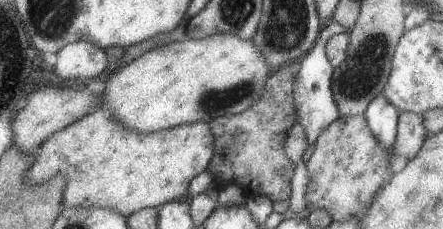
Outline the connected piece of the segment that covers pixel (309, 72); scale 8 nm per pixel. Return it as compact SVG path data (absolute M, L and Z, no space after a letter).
M329 19L322 24L317 41L312 45L311 51L308 51L299 60L299 69L293 84L293 101L295 111L297 112L297 123L301 125L305 132L305 141L307 145L315 143L321 130L335 121L339 117L336 100L331 91L332 65L328 62L324 47L327 39L335 34L343 32L349 33L345 27Z

